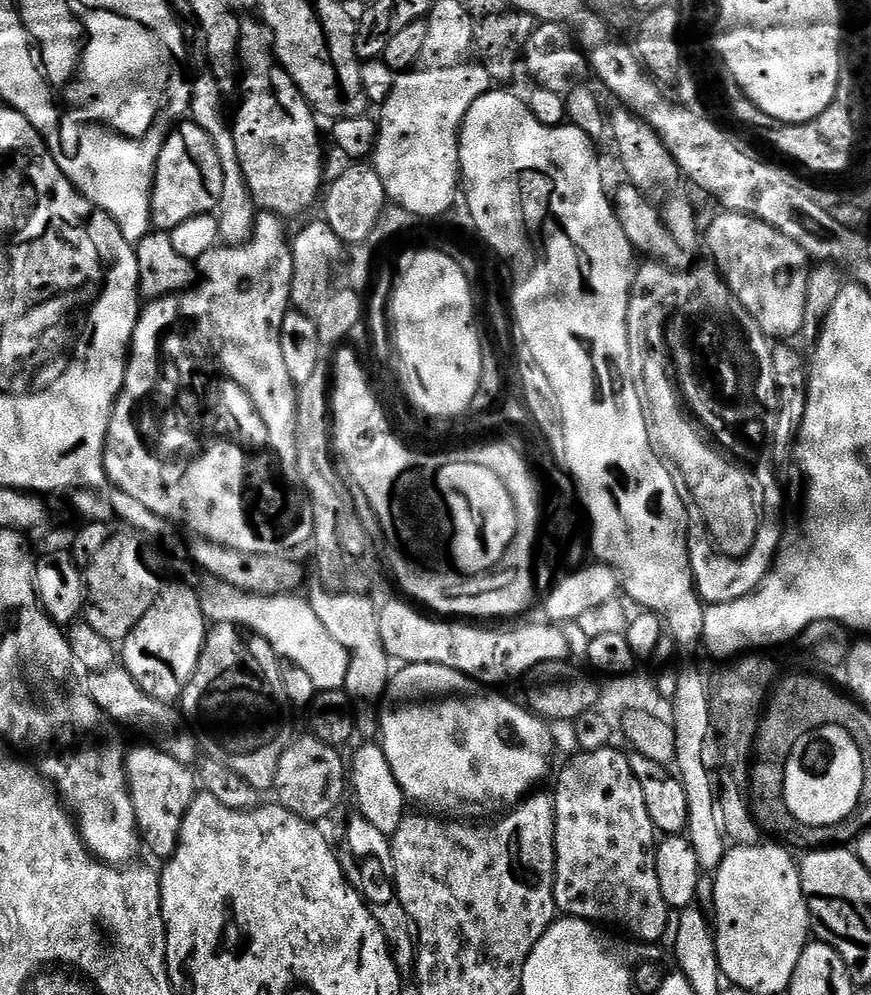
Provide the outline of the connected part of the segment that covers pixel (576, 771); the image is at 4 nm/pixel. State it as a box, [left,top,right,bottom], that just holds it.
[552,746,670,946]

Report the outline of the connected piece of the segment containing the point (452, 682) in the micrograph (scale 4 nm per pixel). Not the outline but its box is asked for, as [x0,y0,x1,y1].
[378,664,554,814]

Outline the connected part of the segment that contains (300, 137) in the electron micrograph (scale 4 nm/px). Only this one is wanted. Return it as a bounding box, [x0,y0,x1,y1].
[231,19,326,218]

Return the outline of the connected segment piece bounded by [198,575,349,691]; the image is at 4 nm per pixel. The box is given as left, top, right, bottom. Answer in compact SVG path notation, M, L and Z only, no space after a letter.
M205 575L202 579L202 590L198 594L200 609L209 623L233 624L248 632L252 630L268 642L279 659L304 670L314 681L317 691L343 689L349 668L348 652L327 633L309 599L302 599L292 592L254 596L214 576Z

